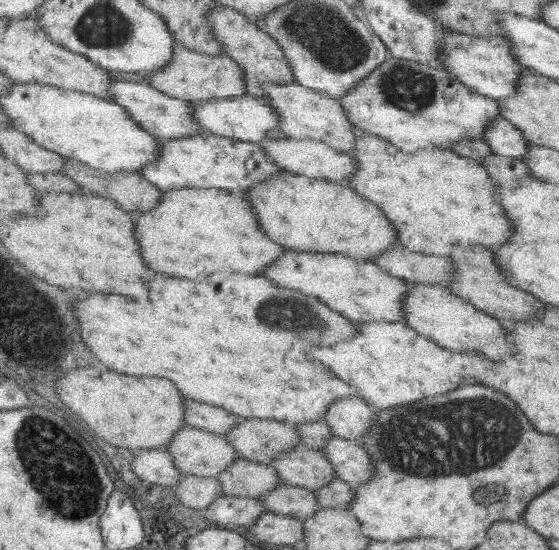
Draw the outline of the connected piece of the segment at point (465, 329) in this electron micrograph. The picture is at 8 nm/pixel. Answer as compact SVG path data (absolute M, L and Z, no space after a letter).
M407 284L411 288L403 301L404 321L423 336L454 352L481 352L494 361L510 359L516 353L514 343L508 341L506 327L498 318L480 311L473 303L444 285Z

